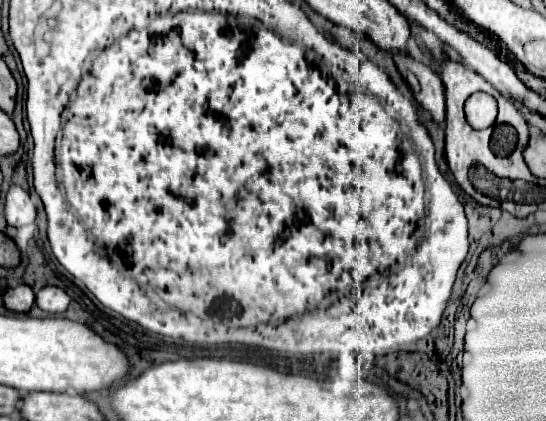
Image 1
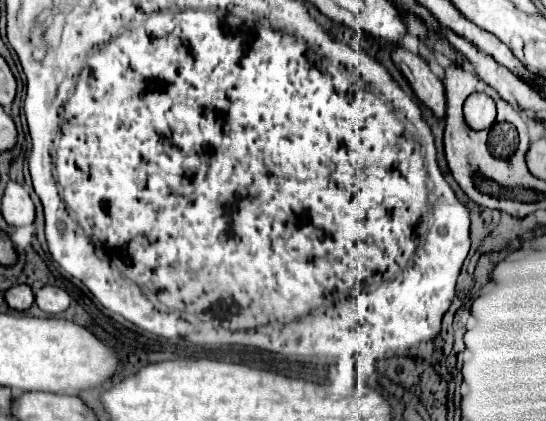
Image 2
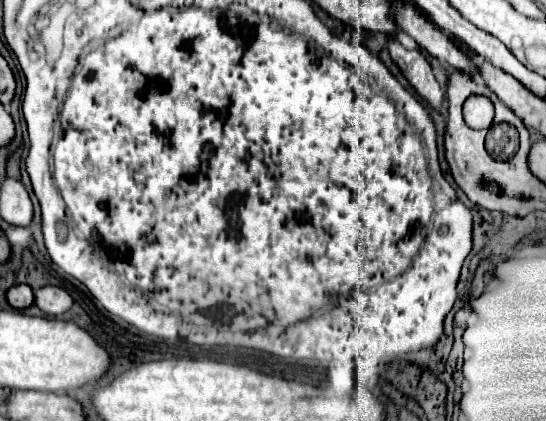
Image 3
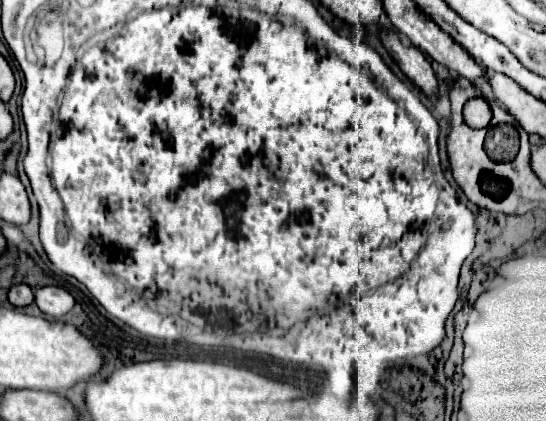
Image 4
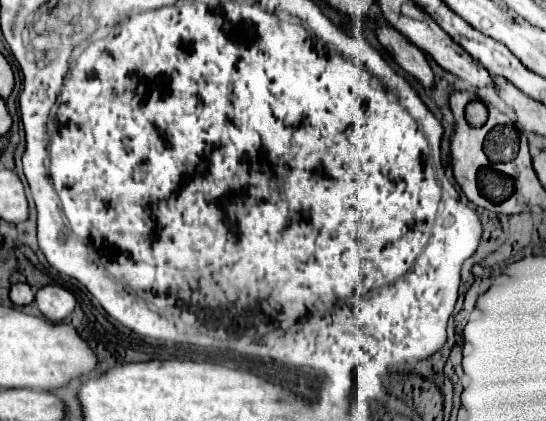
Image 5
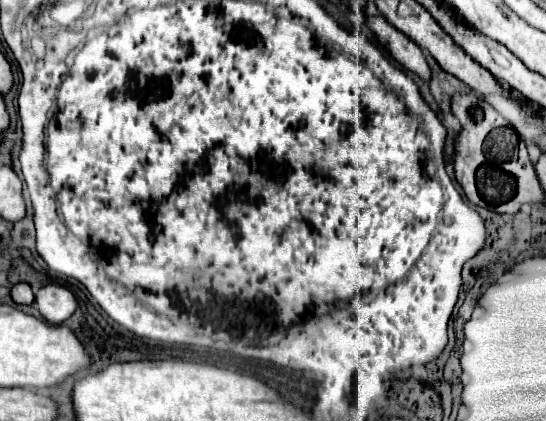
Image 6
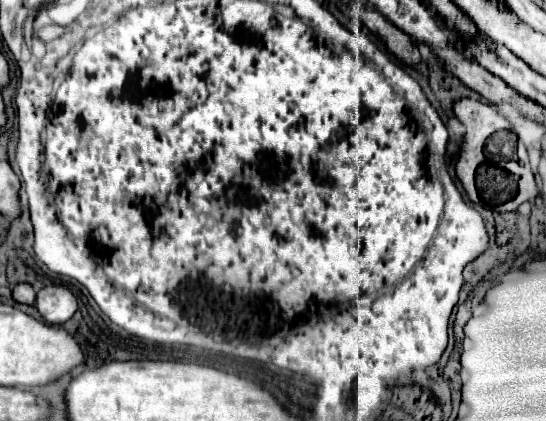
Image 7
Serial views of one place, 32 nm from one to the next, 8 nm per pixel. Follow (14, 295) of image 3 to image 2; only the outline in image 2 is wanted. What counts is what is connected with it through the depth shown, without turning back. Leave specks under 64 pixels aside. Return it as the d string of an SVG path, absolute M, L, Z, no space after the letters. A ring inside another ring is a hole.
M18 284L18 286L8 288L4 298L6 298L6 304L18 312L24 312L34 304L34 292L28 284Z

